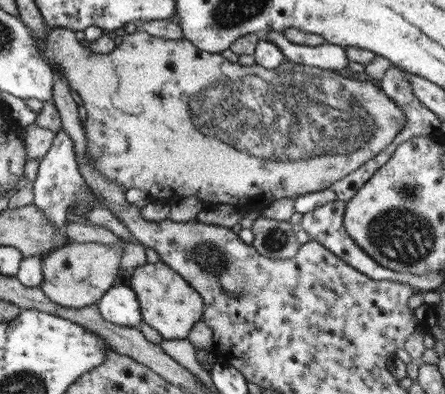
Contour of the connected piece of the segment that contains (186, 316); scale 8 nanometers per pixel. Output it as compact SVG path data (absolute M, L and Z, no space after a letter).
M160 260L157 263L146 263L136 267L131 275L129 287L136 293L143 321L157 330L165 340L186 339L194 324L201 320L203 298L173 268Z

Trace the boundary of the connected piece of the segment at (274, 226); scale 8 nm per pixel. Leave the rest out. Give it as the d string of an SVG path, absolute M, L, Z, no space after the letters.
M260 216L254 220L251 231L254 233L251 245L266 258L290 259L296 256L301 247L294 235L294 227L289 221L278 222Z

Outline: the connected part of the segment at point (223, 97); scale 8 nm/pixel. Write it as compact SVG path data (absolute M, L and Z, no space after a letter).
M49 28L46 42L37 42L37 44L40 55L51 68L52 66L59 68L59 72L66 79L69 87L83 100L84 108L89 116L88 122L83 123L87 138L87 153L93 160L95 169L98 169L106 180L116 182L126 190L137 188L147 191L150 200L164 200L172 196L197 196L209 207L240 209L247 206L250 209L262 210L280 198L295 199L301 194L315 193L334 185L392 144L405 123L404 113L395 100L386 96L379 86L370 81L351 79L335 71L296 64L288 60L272 70L256 63L252 66L242 66L240 63L228 61L220 53L213 54L198 50L188 40L162 39L147 34L141 28L134 34L127 34L124 37L123 42L118 44L114 51L104 55L90 52L85 47L85 43L77 40L75 31L69 28Z

